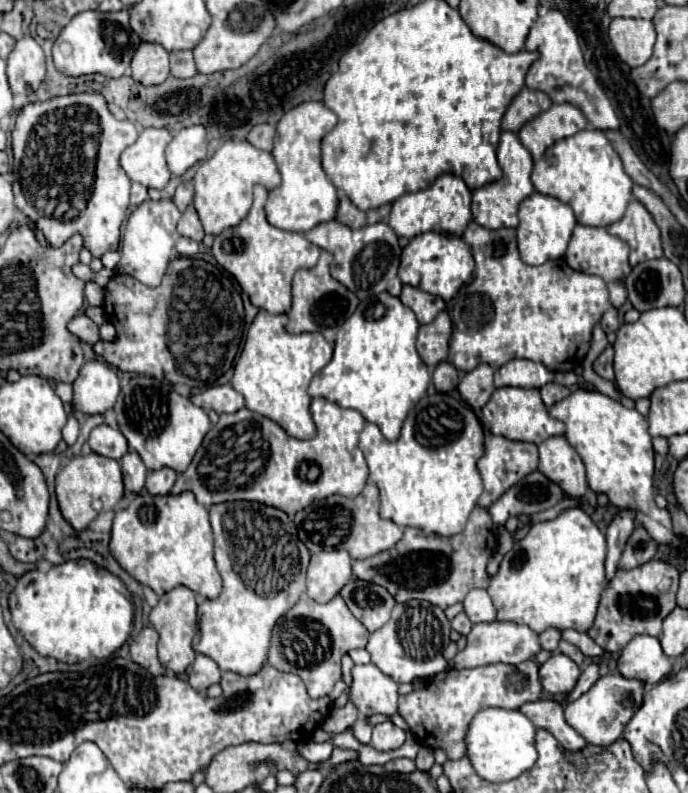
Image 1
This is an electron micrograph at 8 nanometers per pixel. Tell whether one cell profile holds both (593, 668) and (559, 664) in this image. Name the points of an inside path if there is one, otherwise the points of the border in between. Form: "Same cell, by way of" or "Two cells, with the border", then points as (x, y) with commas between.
Two cells, with the border (564, 698), (569, 693), (571, 693), (571, 691), (573, 691), (573, 689), (575, 688), (575, 685), (577, 684), (577, 681), (580, 677), (580, 672)

